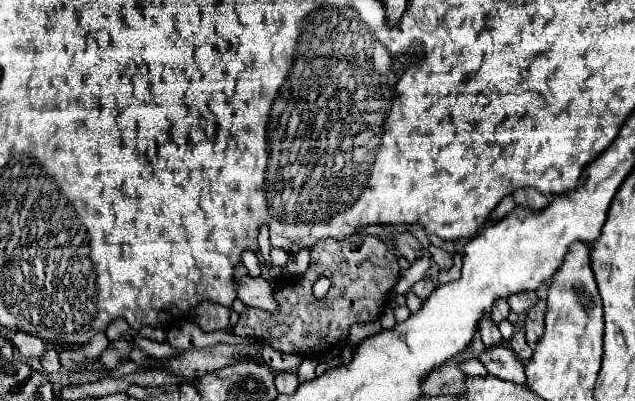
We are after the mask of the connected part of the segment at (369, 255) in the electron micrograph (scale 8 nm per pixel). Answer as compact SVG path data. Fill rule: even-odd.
M349 236L343 240L319 240L311 250L311 264L305 274L297 276L297 280L289 280L285 286L277 286L273 290L275 302L277 302L277 314L269 316L267 312L257 312L257 328L267 330L267 334L281 332L281 352L295 352L295 354L307 354L307 356L319 356L329 352L339 340L349 336L349 326L355 322L373 322L377 320L387 304L387 298L393 290L393 286L399 280L399 266L395 254L387 248L387 244L375 236ZM319 276L327 276L331 280L331 290L325 298L317 300L311 292L313 282Z

